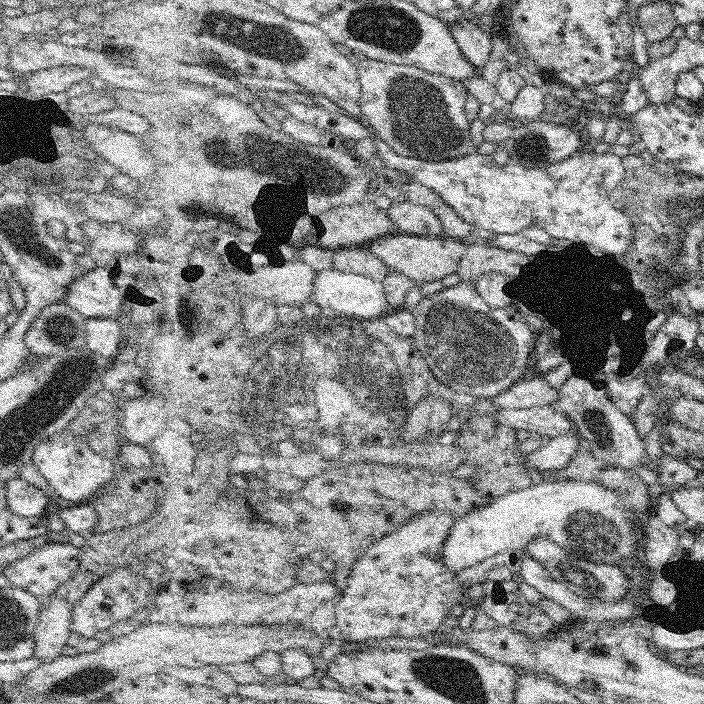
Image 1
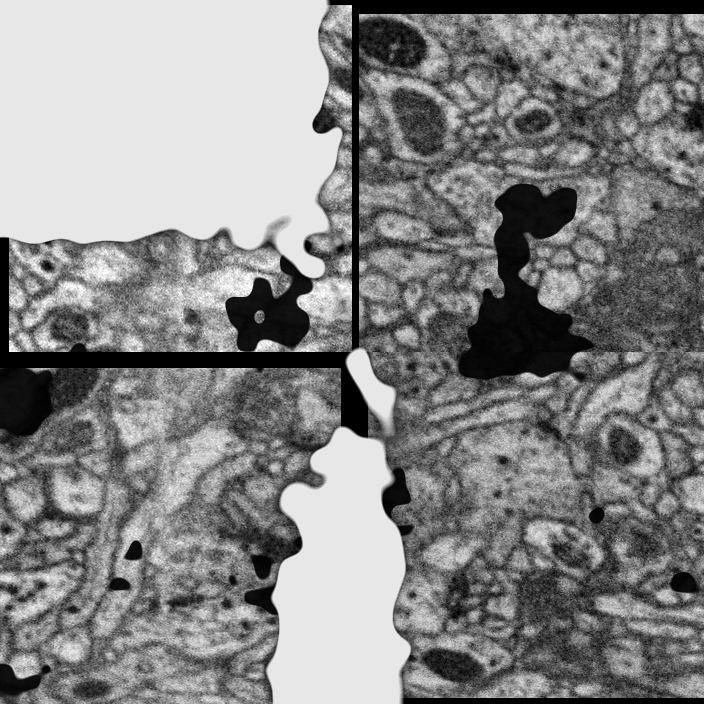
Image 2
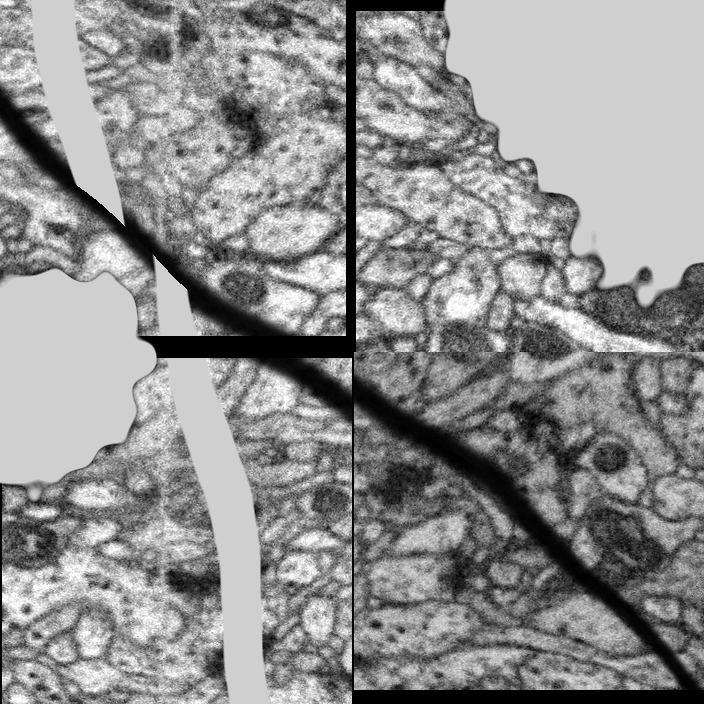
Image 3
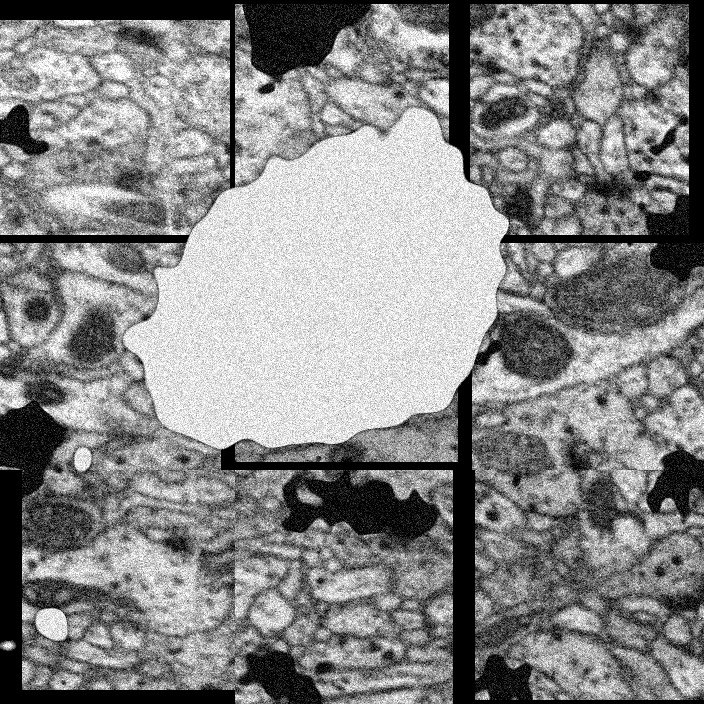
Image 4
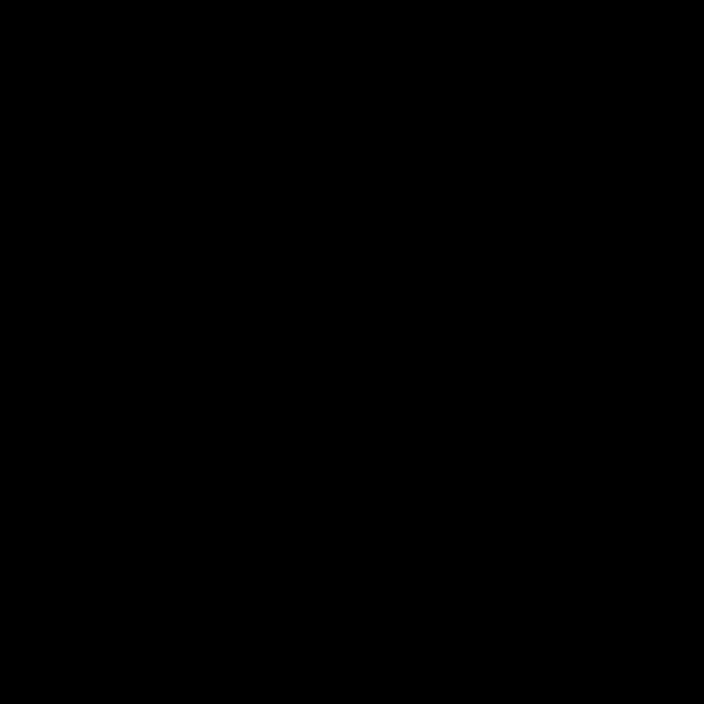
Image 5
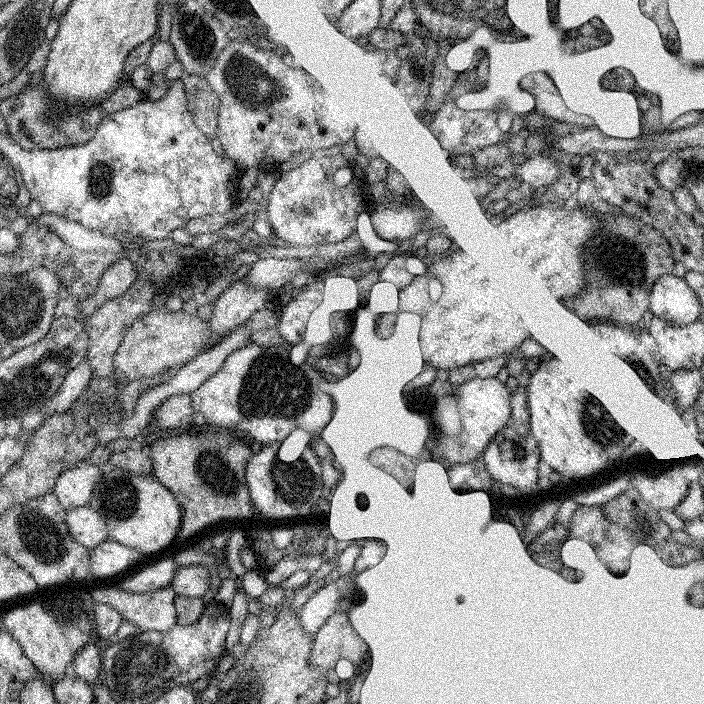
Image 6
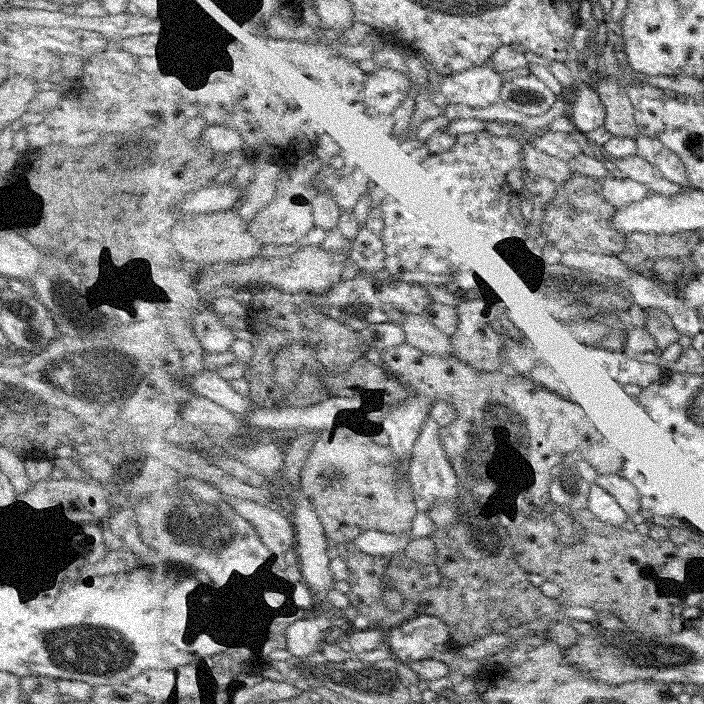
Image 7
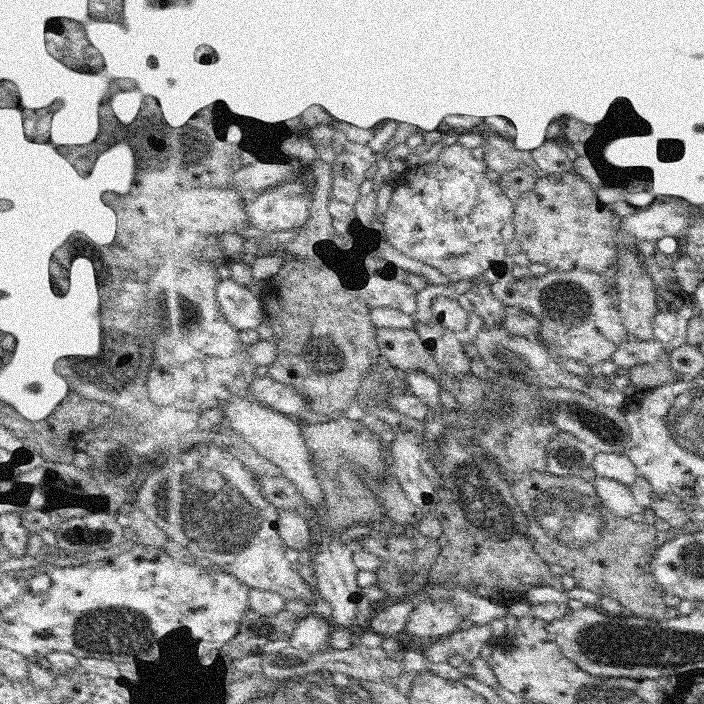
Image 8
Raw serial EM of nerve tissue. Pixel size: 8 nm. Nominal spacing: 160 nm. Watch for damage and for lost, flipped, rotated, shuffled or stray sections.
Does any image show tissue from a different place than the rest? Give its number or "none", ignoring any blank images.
6

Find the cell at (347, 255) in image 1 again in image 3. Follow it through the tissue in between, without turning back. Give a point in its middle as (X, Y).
(403, 317)

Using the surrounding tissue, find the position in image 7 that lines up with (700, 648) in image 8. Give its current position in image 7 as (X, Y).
(693, 655)

